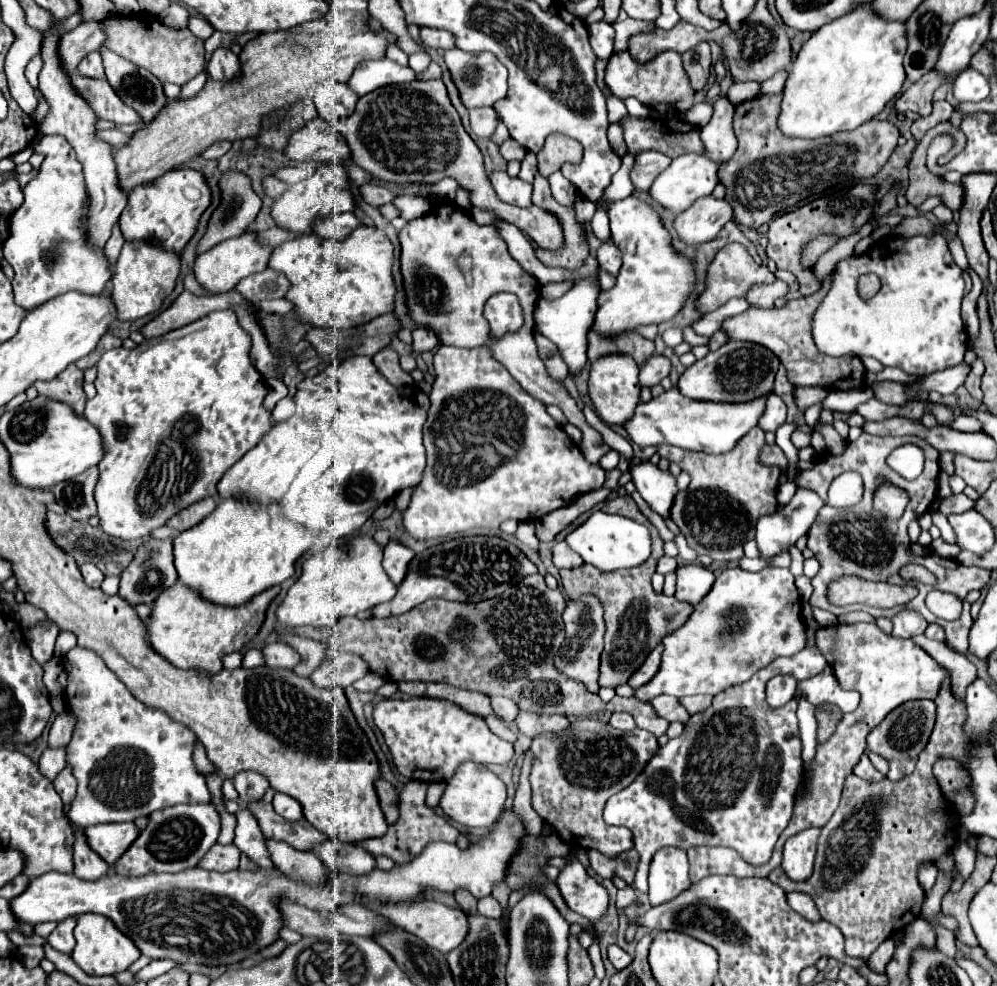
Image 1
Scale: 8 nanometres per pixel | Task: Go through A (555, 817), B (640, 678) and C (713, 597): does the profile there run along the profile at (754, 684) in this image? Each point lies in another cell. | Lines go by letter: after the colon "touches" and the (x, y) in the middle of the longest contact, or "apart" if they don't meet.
A: touches (619, 791)
B: apart
C: touches (742, 683)

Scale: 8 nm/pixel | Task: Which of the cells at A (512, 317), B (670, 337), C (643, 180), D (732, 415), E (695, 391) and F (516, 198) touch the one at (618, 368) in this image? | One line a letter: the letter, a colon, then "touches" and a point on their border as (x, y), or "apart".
A: apart
B: apart
C: apart
D: touches (632, 416)
E: apart
F: apart

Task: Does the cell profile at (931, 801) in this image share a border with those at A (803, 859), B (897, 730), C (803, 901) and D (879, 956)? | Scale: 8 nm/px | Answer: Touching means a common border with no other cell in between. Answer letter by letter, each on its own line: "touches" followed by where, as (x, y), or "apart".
A: touches (813, 864)
B: touches (920, 750)
C: touches (810, 897)
D: touches (879, 945)

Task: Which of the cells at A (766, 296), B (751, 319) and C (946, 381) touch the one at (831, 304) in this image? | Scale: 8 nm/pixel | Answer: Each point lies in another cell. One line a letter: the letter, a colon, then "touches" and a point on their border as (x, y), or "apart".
A: apart
B: touches (812, 332)
C: touches (943, 369)

